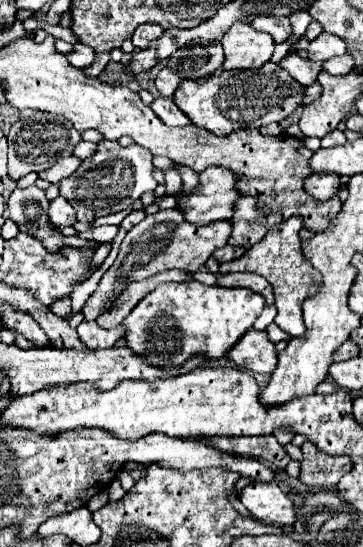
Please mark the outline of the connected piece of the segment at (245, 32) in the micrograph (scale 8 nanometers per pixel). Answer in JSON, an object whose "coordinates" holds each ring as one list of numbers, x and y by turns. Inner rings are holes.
{"coordinates":[[234,22,232,28,222,36,224,46,224,70,246,70,260,68,272,58,274,40,266,32,258,32,250,22]]}

